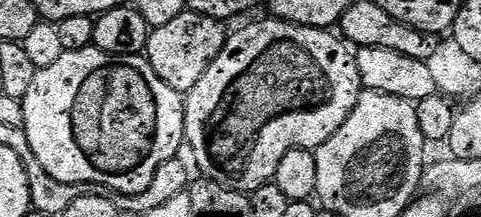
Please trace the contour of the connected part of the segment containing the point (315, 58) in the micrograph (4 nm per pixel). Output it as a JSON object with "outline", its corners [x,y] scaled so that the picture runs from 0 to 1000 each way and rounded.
{"outline":[[[563,74],[551,83],[551,101],[524,101],[518,120],[503,124],[501,138],[484,134],[476,152],[474,194],[462,221],[462,240],[453,240],[445,295],[437,295],[437,313],[428,313],[428,332],[420,332],[420,369],[412,369],[412,387],[403,387],[403,406],[393,415],[383,452],[383,650],[387,673],[401,691],[418,806],[470,866],[514,899],[522,899],[524,880],[545,866],[572,825],[578,756],[586,756],[586,719],[595,719],[595,700],[605,691],[653,700],[669,664],[678,664],[678,645],[686,645],[686,627],[694,627],[694,608],[703,608],[703,590],[711,590],[711,571],[719,571],[728,516],[736,516],[736,479],[744,479],[753,429],[738,244],[713,171],[701,166],[696,152],[690,161],[690,147],[682,138],[590,101],[584,83]]]}

